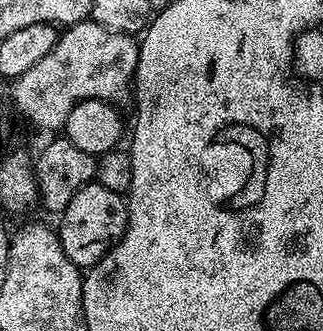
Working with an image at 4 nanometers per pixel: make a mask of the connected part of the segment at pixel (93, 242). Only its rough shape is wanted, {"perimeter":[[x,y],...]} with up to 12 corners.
{"perimeter":[[90,183],[67,203],[61,246],[79,267],[99,263],[129,222],[122,194]]}

